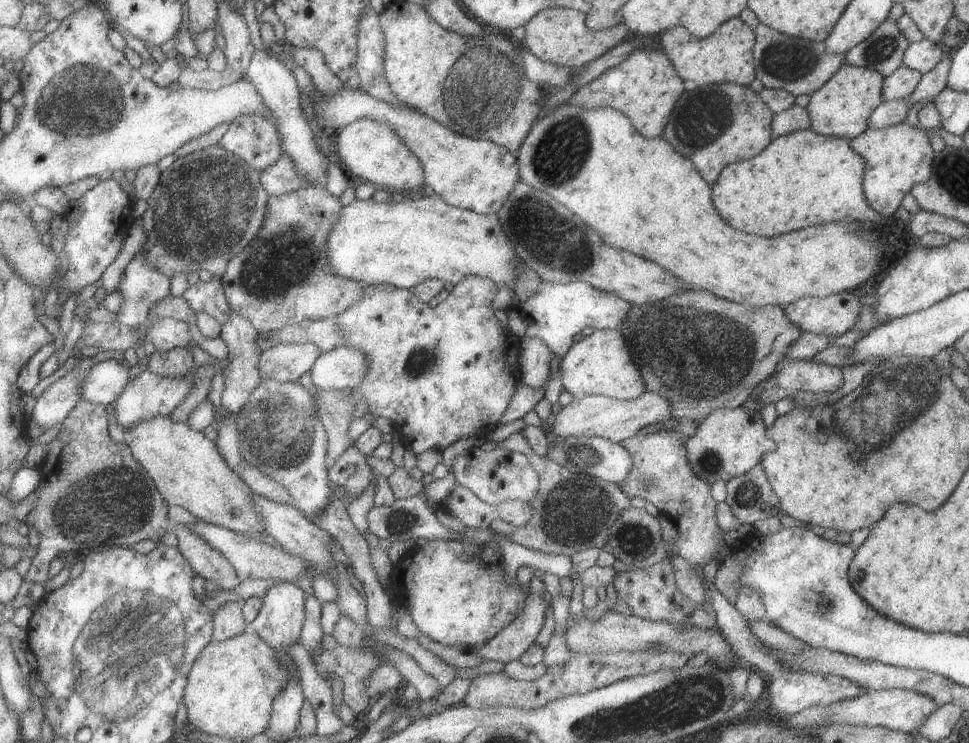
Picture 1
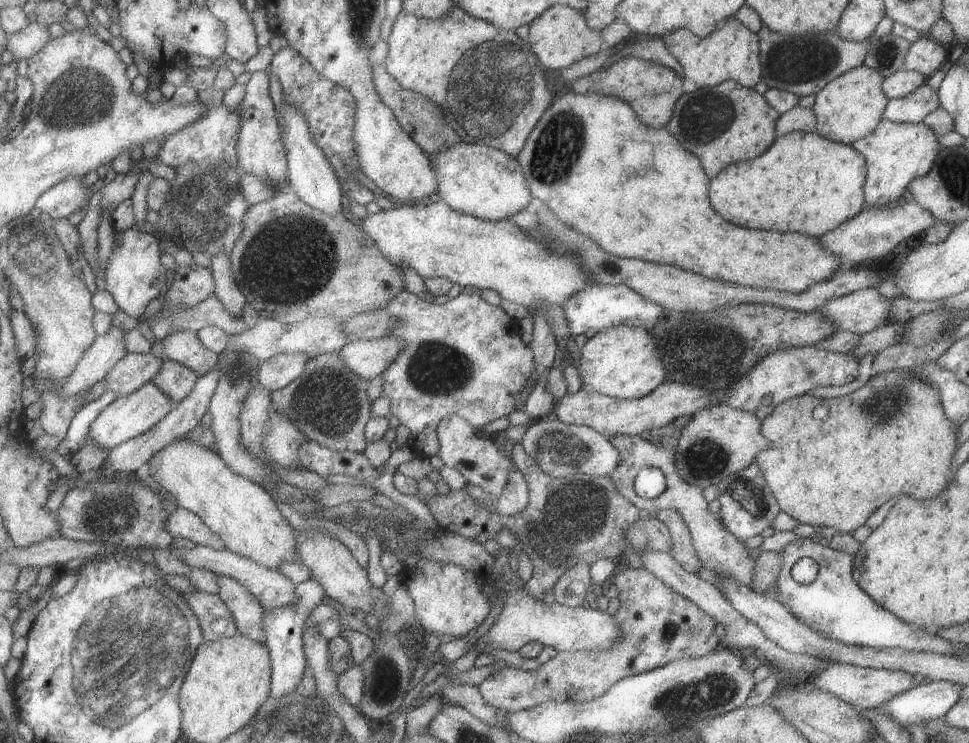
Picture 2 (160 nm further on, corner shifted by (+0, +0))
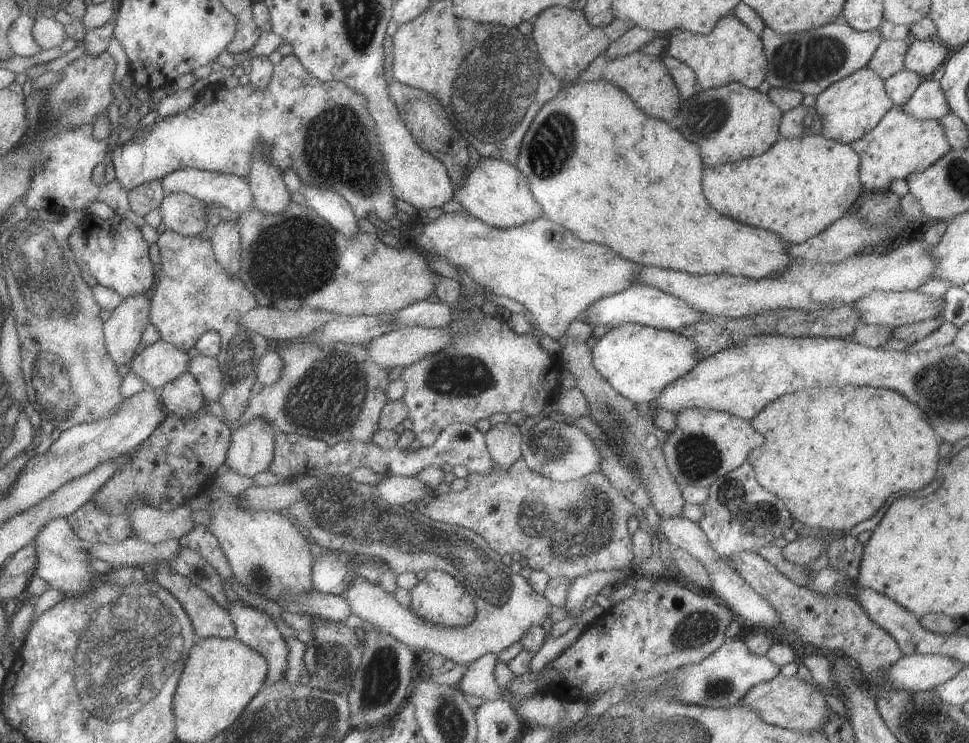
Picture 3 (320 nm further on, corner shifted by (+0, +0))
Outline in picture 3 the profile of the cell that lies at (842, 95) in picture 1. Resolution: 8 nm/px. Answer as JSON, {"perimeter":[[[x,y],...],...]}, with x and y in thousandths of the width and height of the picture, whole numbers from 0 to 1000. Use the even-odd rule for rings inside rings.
{"perimeter":[[[893,89],[850,118],[842,129],[840,145],[848,164],[849,186],[879,192],[899,175],[922,141],[912,122],[910,105]]]}

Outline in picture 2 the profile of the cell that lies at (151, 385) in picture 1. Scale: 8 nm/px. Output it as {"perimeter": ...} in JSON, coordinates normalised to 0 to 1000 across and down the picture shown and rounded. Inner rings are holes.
{"perimeter":[[[157,514],[149,517],[136,529],[125,532],[115,540],[94,568],[89,581],[90,596],[96,595],[99,606],[106,603],[116,604],[118,600],[137,591],[154,576],[161,572],[178,550],[179,541],[174,534],[166,528]]]}

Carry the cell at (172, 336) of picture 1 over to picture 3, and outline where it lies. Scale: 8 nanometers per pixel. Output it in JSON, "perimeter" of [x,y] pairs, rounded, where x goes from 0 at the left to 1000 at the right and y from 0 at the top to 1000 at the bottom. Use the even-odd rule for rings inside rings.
{"perimeter":[[[200,467],[194,471],[194,499],[202,509],[211,537],[225,540],[231,524],[231,509],[222,480],[205,478]]]}

